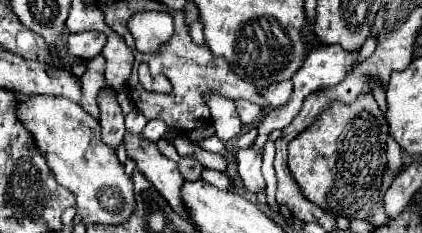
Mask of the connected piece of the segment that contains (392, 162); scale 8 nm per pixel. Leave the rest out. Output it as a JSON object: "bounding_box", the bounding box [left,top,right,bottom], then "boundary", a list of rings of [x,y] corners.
{"bounding_box":[387,135,403,175],"boundary":[[[387,135],[387,161],[389,161],[389,171],[393,175],[397,175],[403,169],[403,159],[401,159],[401,147],[397,145],[397,141]]]}

